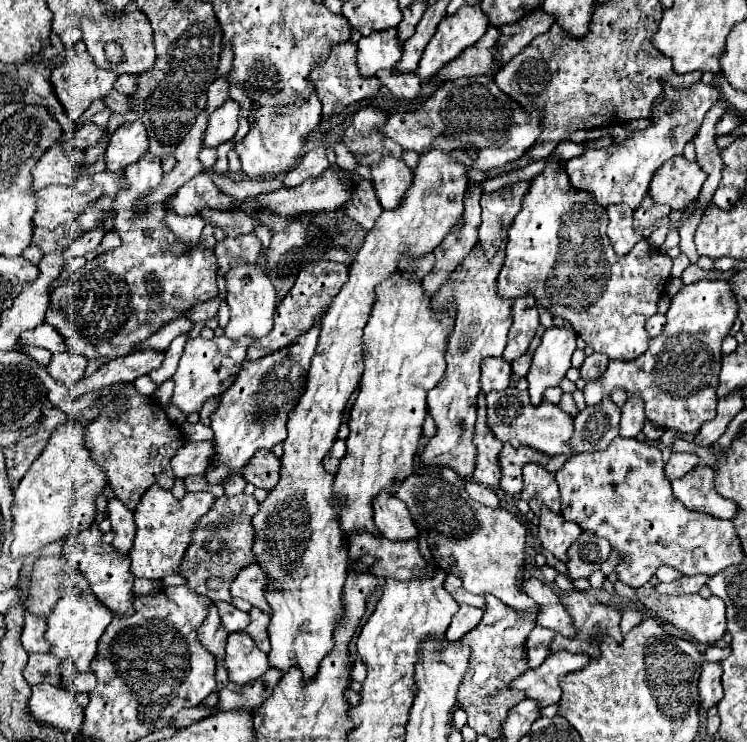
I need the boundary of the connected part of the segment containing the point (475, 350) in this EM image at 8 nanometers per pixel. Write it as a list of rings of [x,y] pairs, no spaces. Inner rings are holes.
[[[474,248],[464,262],[452,272],[448,284],[436,292],[432,298],[434,310],[446,310],[446,304],[456,308],[456,324],[448,336],[446,346],[446,372],[436,388],[428,392],[430,416],[436,422],[436,436],[428,442],[420,454],[420,462],[430,468],[452,468],[462,478],[472,478],[476,448],[472,444],[472,432],[476,422],[476,396],[480,392],[480,360],[486,356],[502,356],[508,340],[508,330],[512,324],[508,300],[496,296],[496,276],[502,268],[504,248],[494,260],[484,260],[480,248]],[[464,422],[464,428],[462,428]]]

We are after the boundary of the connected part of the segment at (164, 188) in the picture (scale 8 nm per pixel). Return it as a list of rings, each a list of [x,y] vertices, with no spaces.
[[[202,112],[192,130],[184,136],[184,140],[178,144],[176,152],[174,152],[174,158],[176,158],[176,166],[170,174],[166,174],[162,178],[162,182],[148,190],[148,196],[144,196],[144,200],[138,204],[138,208],[142,208],[144,204],[154,204],[154,202],[162,202],[172,196],[172,192],[176,192],[176,188],[180,188],[180,184],[186,184],[192,176],[200,174],[202,172],[202,162],[198,160],[198,152],[202,148],[202,136],[204,136],[204,130],[206,130],[206,122],[208,122],[208,116],[206,112]]]

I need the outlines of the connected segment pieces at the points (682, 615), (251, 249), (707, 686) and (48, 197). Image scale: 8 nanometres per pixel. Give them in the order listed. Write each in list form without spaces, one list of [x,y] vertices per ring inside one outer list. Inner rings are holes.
[[[646,584],[644,588],[638,590],[640,602],[660,620],[674,624],[678,630],[684,630],[686,634],[690,634],[698,644],[702,646],[712,646],[716,644],[724,632],[726,632],[726,608],[724,602],[716,596],[710,596],[708,600],[702,598],[700,594],[690,594],[690,596],[660,596],[654,592],[654,588],[650,584]]]
[[[244,234],[234,240],[226,238],[224,242],[218,242],[214,248],[214,254],[218,260],[218,274],[226,276],[238,260],[246,264],[256,264],[256,260],[260,258],[260,252],[262,252],[262,244],[252,234]]]
[[[704,662],[702,664],[698,690],[700,690],[700,702],[702,702],[704,708],[716,706],[720,702],[720,698],[722,698],[720,676],[722,676],[720,662]]]
[[[48,186],[36,192],[38,206],[32,218],[34,226],[56,230],[60,224],[76,218],[76,212],[88,204],[90,194],[80,194],[74,186]]]

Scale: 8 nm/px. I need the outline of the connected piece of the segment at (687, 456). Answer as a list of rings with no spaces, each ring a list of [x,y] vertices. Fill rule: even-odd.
[[[672,452],[671,457],[664,469],[666,476],[671,482],[681,478],[684,474],[692,470],[688,469],[688,461],[689,464],[695,464],[695,466],[697,466],[700,460],[699,457],[693,453]]]

